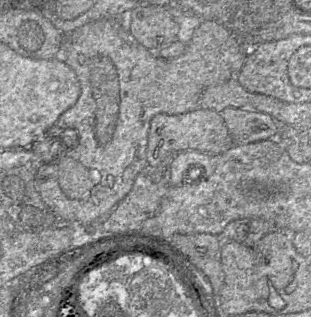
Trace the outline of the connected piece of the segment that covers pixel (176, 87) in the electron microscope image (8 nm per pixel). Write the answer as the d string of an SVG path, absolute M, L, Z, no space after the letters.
M102 18L65 34L60 55L78 78L80 96L71 108L60 115L56 126L63 130L74 128L78 133L78 144L74 148L63 148L59 136L54 161L40 168L34 167L35 186L44 203L59 220L83 227L104 214L110 214L130 192L138 174L148 169L146 151L152 117L156 114L176 115L198 108L205 88L236 78L248 50L244 47L242 35L235 35L213 20L202 20L186 44L184 53L173 59L162 59L137 42L128 31L126 18Z

